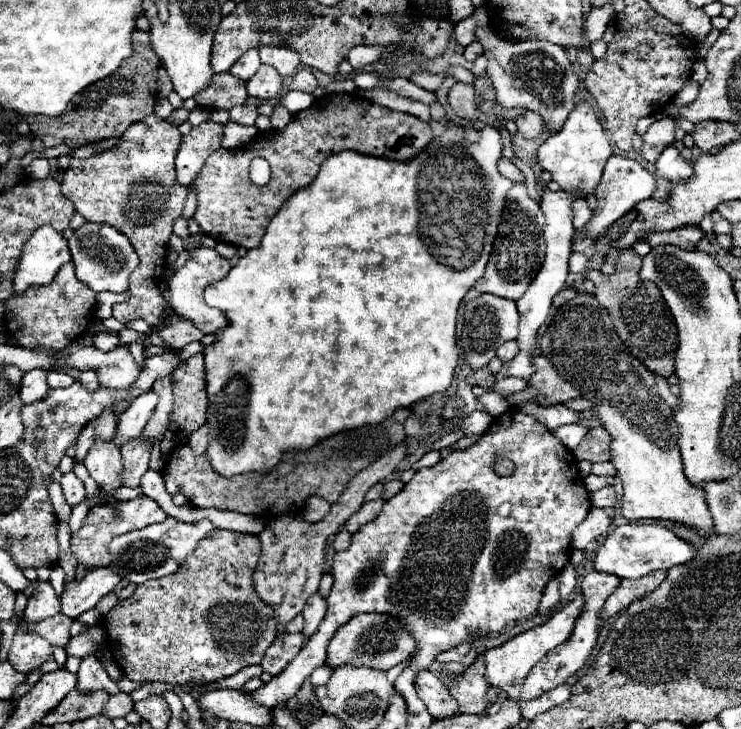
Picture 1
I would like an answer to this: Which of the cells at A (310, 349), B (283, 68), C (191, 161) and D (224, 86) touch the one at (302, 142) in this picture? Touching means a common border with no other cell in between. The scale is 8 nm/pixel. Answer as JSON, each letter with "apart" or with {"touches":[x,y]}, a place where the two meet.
{"A":{"touches":[319,170]},"B":"apart","C":{"touches":[203,164]},"D":"apart"}

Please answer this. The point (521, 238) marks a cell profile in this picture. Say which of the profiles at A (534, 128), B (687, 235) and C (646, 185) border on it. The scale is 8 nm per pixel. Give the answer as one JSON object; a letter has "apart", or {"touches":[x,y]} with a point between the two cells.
{"A":"apart","B":"apart","C":"apart"}

